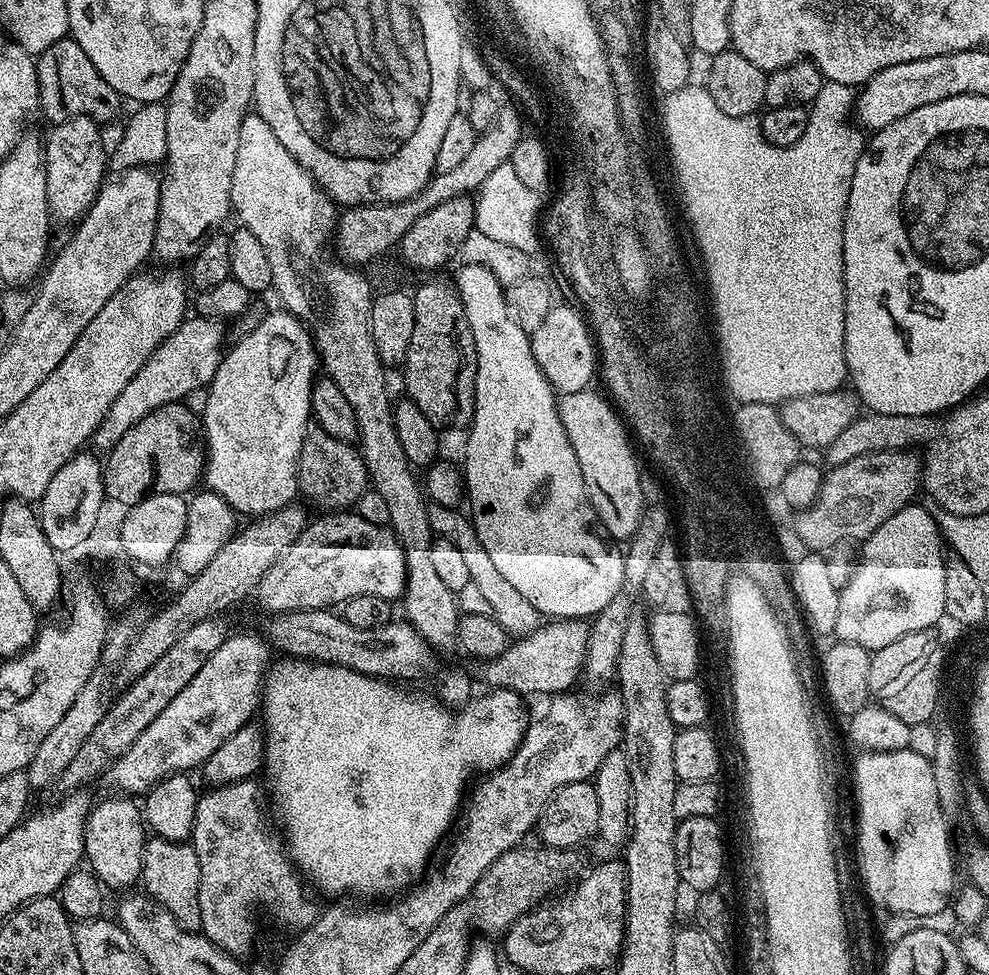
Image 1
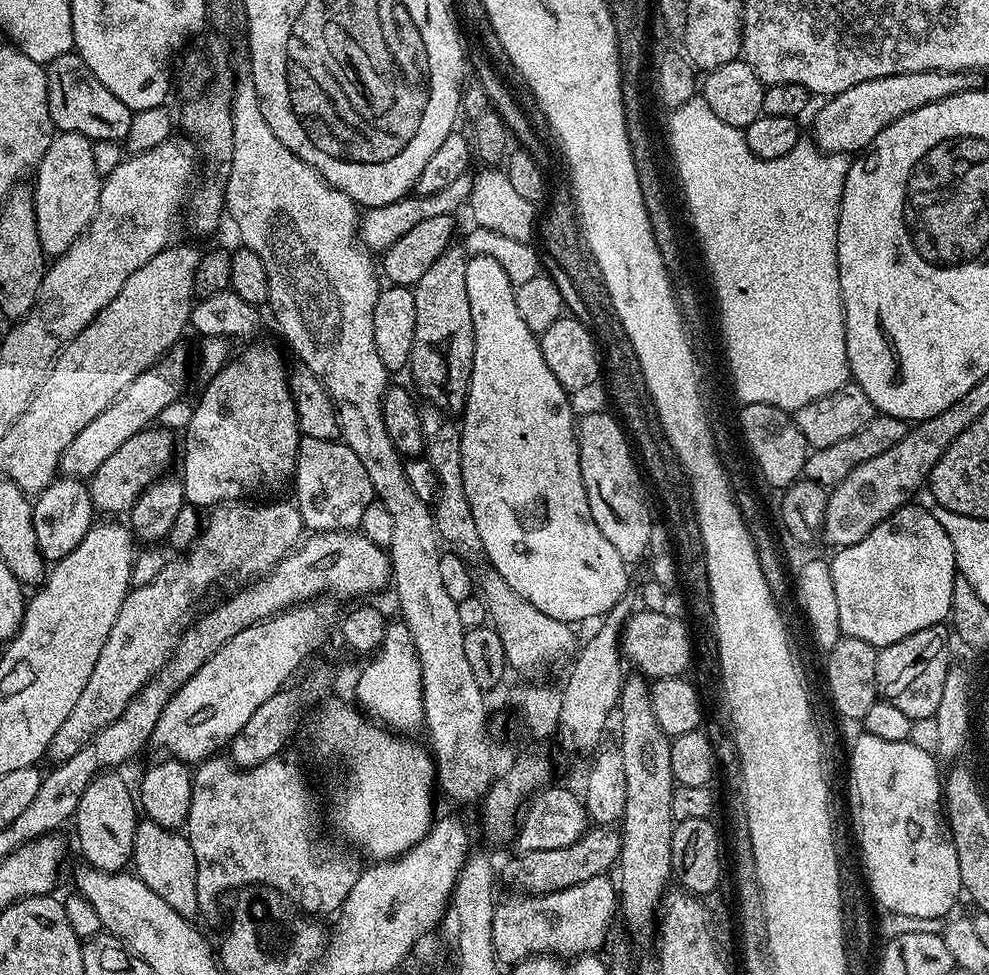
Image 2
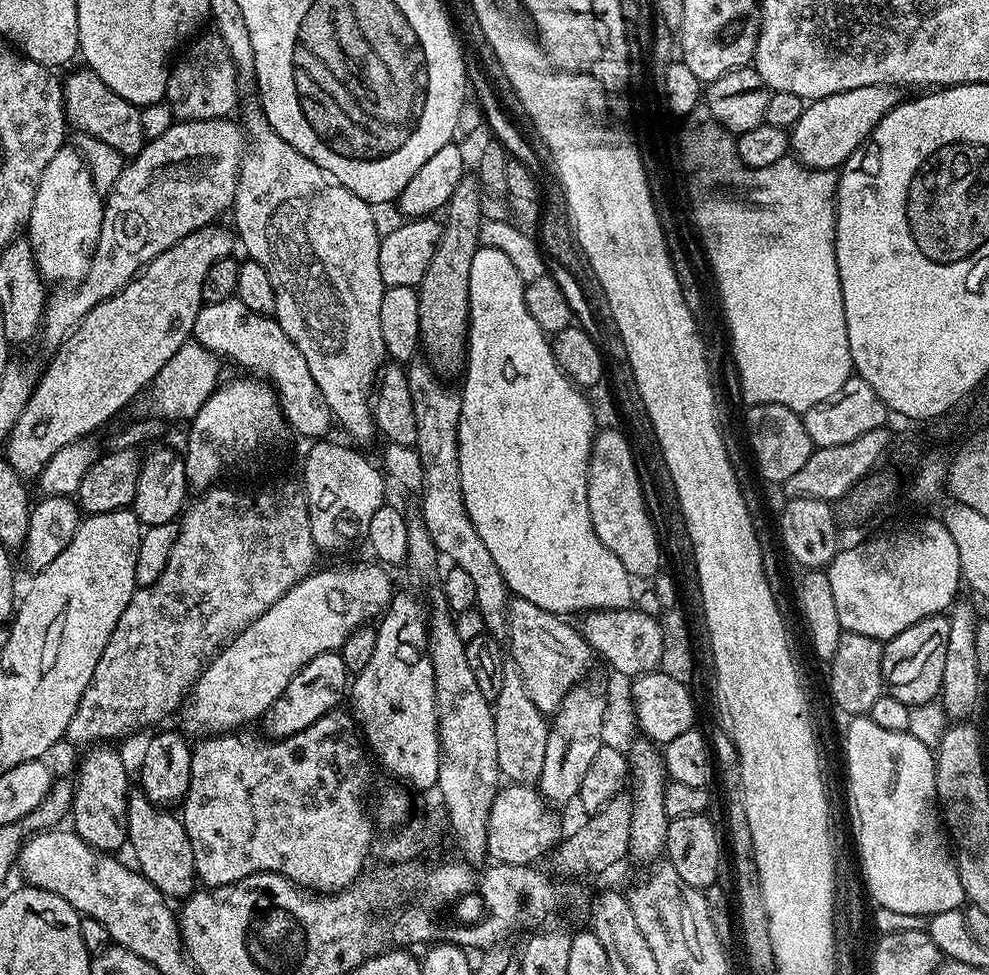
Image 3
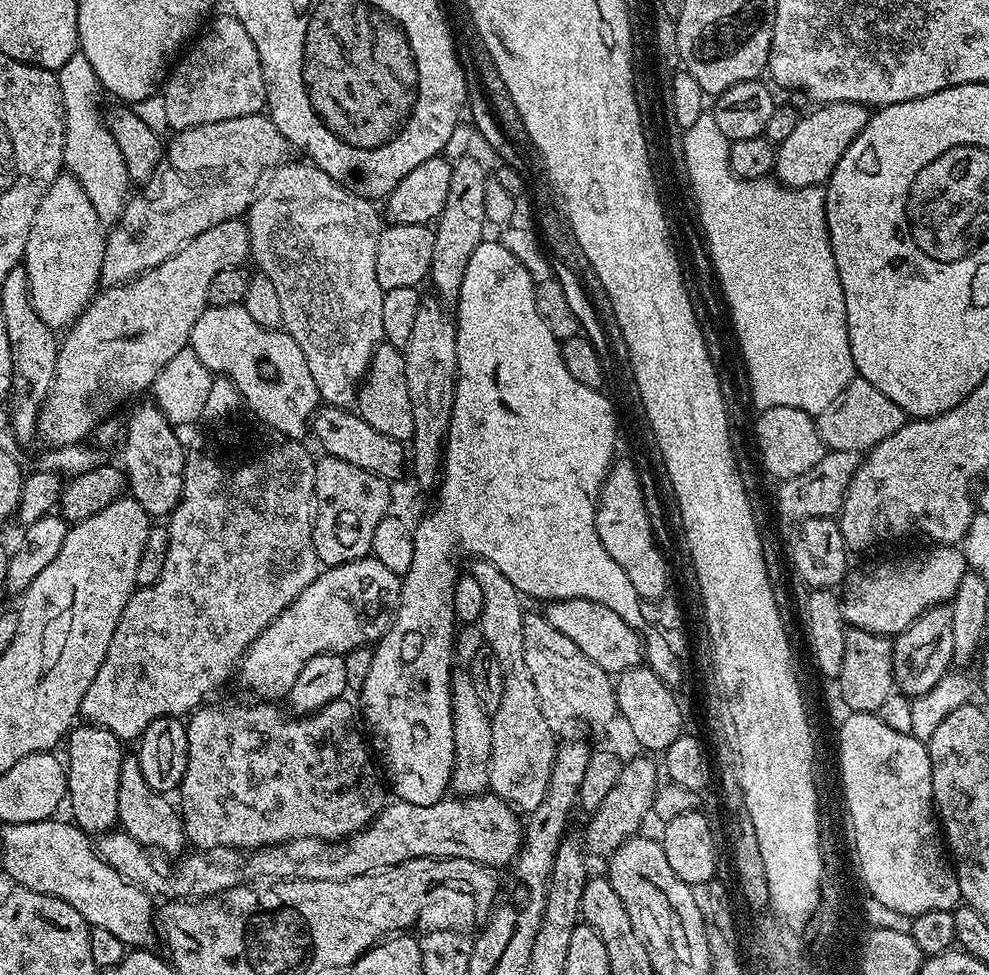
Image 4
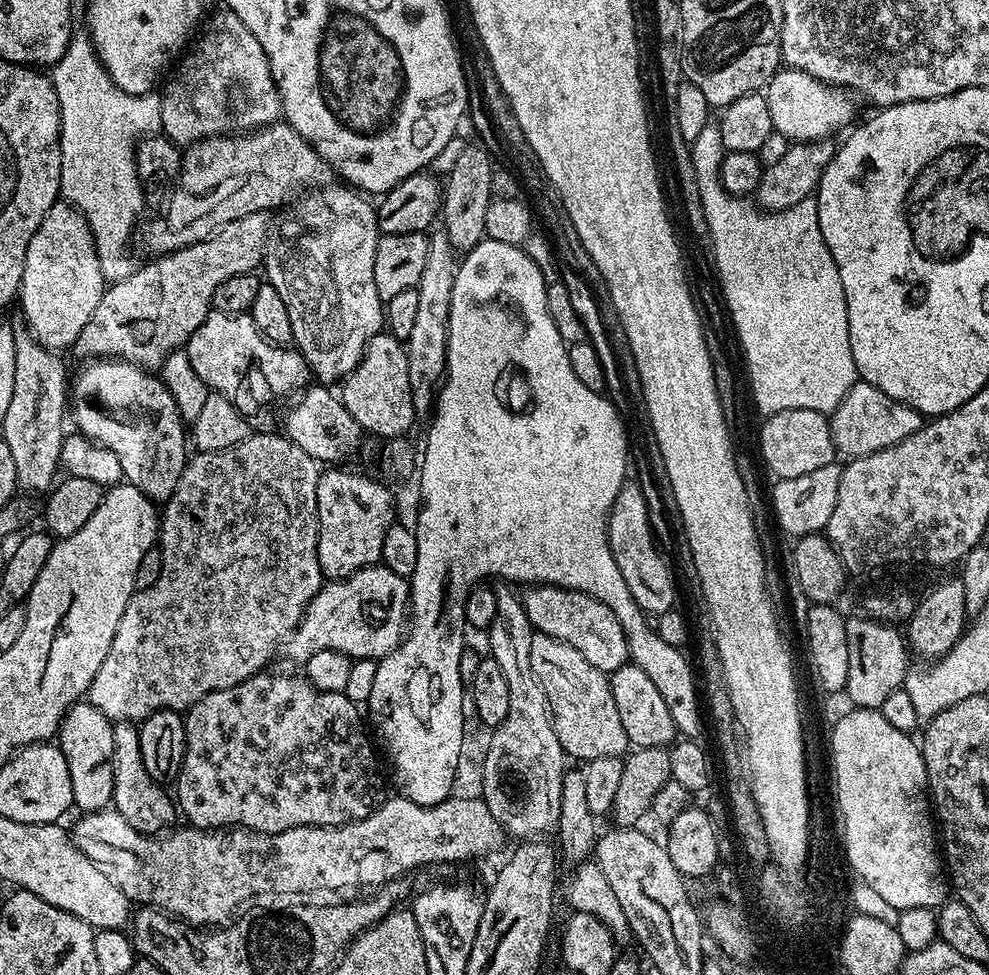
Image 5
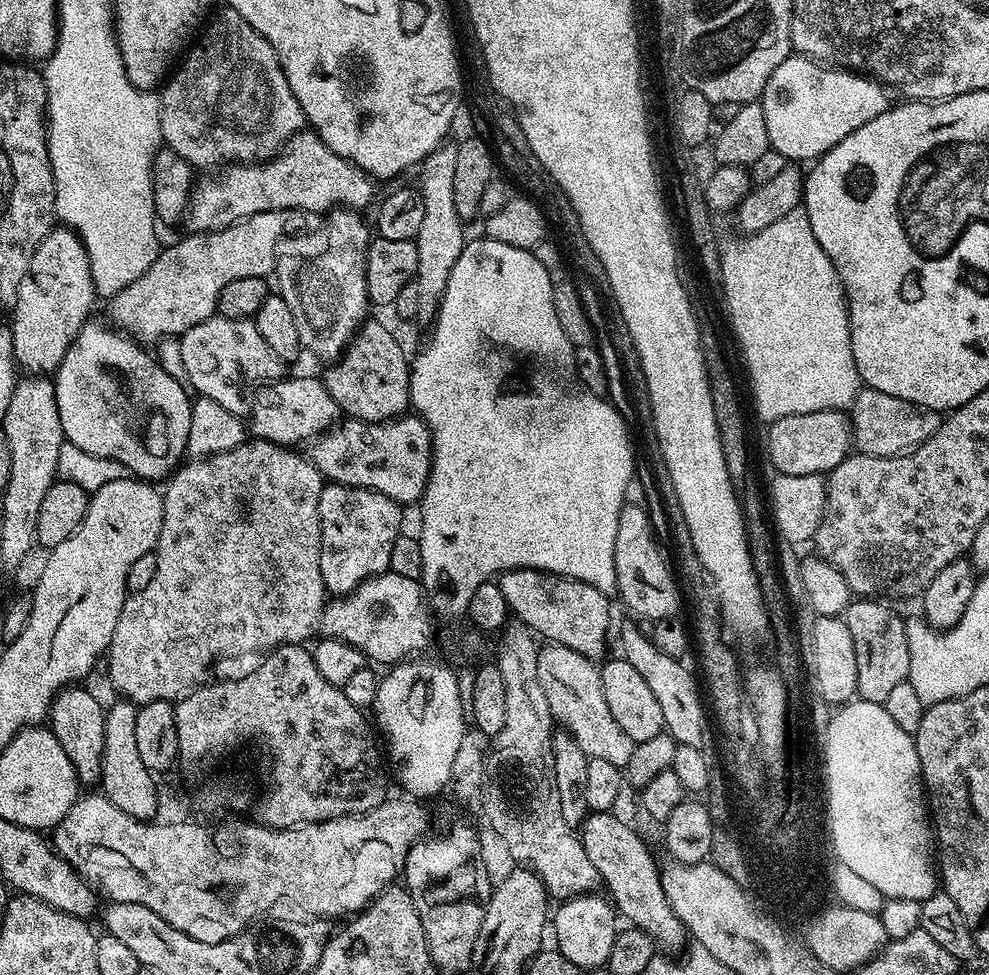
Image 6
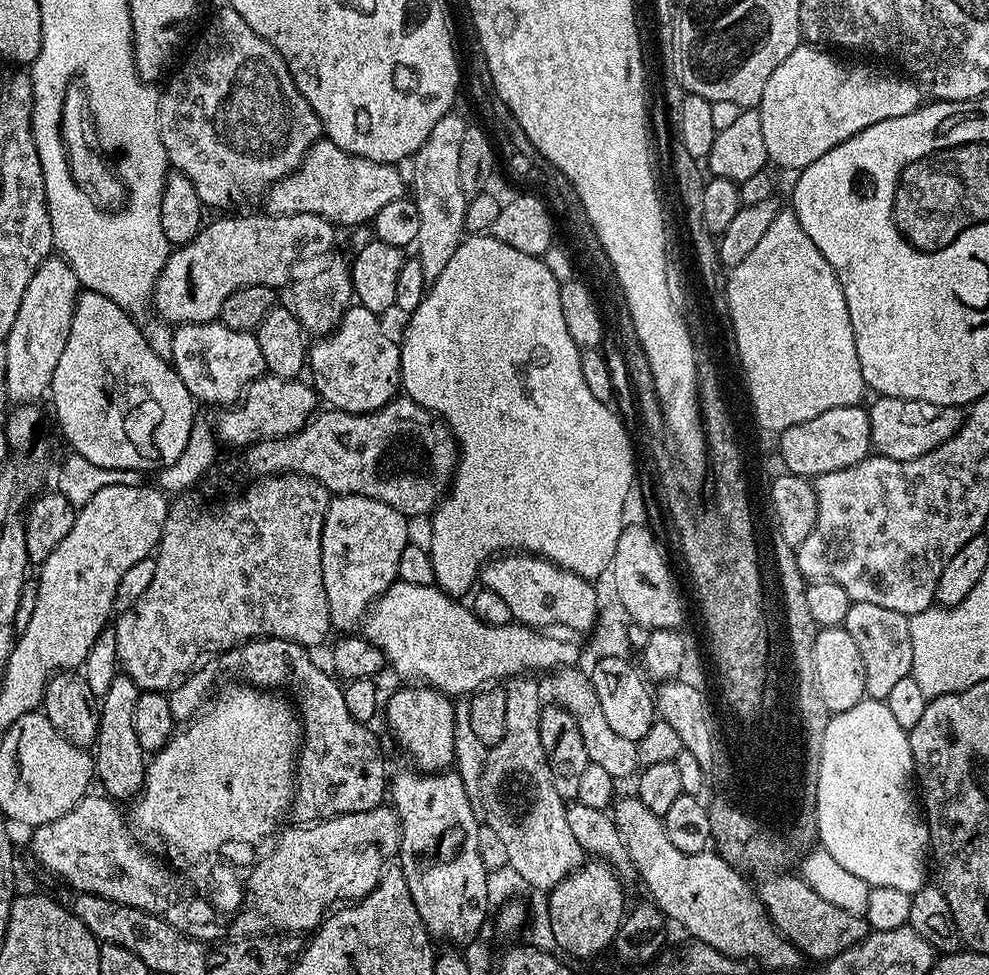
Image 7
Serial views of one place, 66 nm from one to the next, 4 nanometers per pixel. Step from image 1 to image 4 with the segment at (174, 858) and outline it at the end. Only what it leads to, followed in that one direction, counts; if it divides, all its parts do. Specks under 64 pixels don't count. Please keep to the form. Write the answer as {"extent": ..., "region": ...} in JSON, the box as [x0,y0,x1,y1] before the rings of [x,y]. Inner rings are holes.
{"extent":[118,754,186,858],"region":[[[128,754],[121,759],[118,774],[119,827],[126,834],[130,834],[130,838],[134,838],[134,842],[141,847],[155,850],[168,858],[176,858],[185,851],[183,848],[186,848],[184,821],[177,805],[168,800],[171,799],[165,793],[156,792],[150,786],[146,786],[146,778],[142,778],[142,766],[137,762],[135,755]]]}

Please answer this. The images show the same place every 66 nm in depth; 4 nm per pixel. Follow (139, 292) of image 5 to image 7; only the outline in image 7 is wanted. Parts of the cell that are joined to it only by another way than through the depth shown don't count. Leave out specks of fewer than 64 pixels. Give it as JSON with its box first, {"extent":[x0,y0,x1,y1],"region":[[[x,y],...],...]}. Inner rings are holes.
{"extent":[150,214,334,326],"region":[[[224,214],[221,220],[209,219],[201,228],[200,233],[193,238],[188,244],[182,244],[173,247],[168,254],[168,261],[162,270],[162,274],[158,278],[156,288],[152,292],[152,299],[150,301],[151,307],[154,309],[155,315],[159,316],[161,320],[167,322],[172,326],[179,326],[181,324],[211,324],[217,319],[222,310],[222,302],[226,302],[226,298],[230,298],[230,294],[234,294],[234,290],[238,290],[242,286],[270,286],[277,290],[283,289],[284,284],[287,285],[292,279],[292,273],[297,267],[298,259],[296,255],[300,252],[300,247],[303,244],[312,244],[315,240],[321,240],[322,243],[328,244],[332,240],[332,232],[334,232],[333,225],[328,221],[320,219],[319,216],[273,216],[271,214],[263,214],[264,216],[228,216],[232,214]]]}

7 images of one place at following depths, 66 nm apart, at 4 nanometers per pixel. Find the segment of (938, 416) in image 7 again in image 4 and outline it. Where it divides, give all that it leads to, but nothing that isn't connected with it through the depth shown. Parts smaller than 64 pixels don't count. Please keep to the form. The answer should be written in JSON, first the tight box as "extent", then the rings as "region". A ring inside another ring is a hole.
{"extent":[815,375,906,454],"region":[[[853,375],[839,401],[819,413],[815,422],[825,449],[867,454],[874,446],[878,446],[878,442],[882,442],[882,438],[890,438],[890,434],[894,434],[903,426],[906,414],[897,404],[890,402],[890,398],[886,398],[886,394],[878,390],[878,386],[870,386],[866,378]]]}

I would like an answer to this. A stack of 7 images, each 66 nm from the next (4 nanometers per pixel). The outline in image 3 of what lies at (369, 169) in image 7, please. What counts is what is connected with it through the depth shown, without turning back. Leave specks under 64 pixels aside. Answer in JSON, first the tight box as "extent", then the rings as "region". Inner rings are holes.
{"extent":[39,119,245,350],"region":[[[235,119],[181,120],[173,122],[166,134],[151,137],[142,151],[125,163],[128,165],[117,174],[112,189],[106,192],[102,230],[98,234],[88,273],[71,290],[56,290],[53,296],[51,293],[47,297],[39,339],[44,340],[48,350],[59,348],[64,339],[80,325],[82,318],[86,318],[86,314],[98,306],[98,302],[122,291],[131,280],[136,279],[141,270],[147,268],[150,261],[158,258],[158,254],[170,250],[170,246],[186,238],[186,234],[196,228],[217,223],[221,219],[220,215],[223,212],[225,215],[231,209],[245,147],[244,129]]]}

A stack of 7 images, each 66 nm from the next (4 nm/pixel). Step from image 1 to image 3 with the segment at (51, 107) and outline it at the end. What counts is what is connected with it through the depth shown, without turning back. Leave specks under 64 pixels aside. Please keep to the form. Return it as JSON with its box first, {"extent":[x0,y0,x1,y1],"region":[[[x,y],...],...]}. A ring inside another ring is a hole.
{"extent":[62,66,146,158],"region":[[[80,66],[77,72],[72,72],[62,80],[64,91],[64,118],[80,132],[93,136],[100,144],[113,148],[123,158],[138,155],[146,143],[144,127],[142,126],[142,112],[139,107],[114,94],[98,74],[94,74],[87,66]]]}

